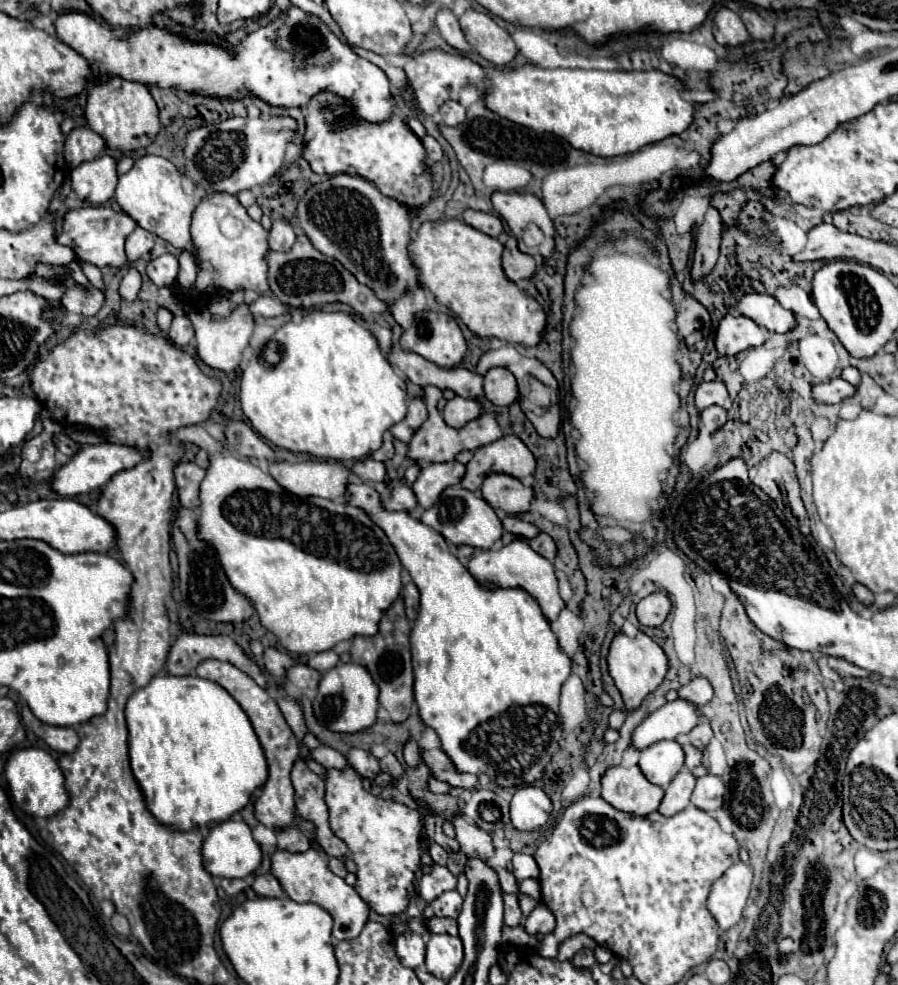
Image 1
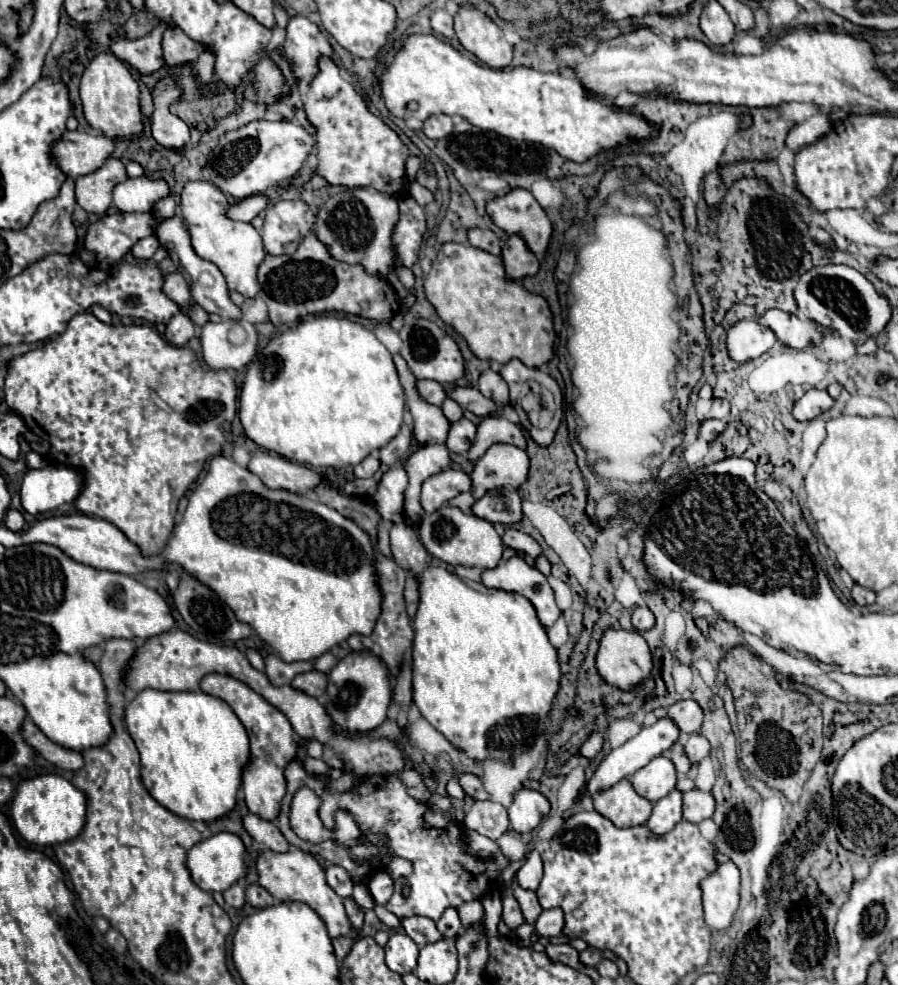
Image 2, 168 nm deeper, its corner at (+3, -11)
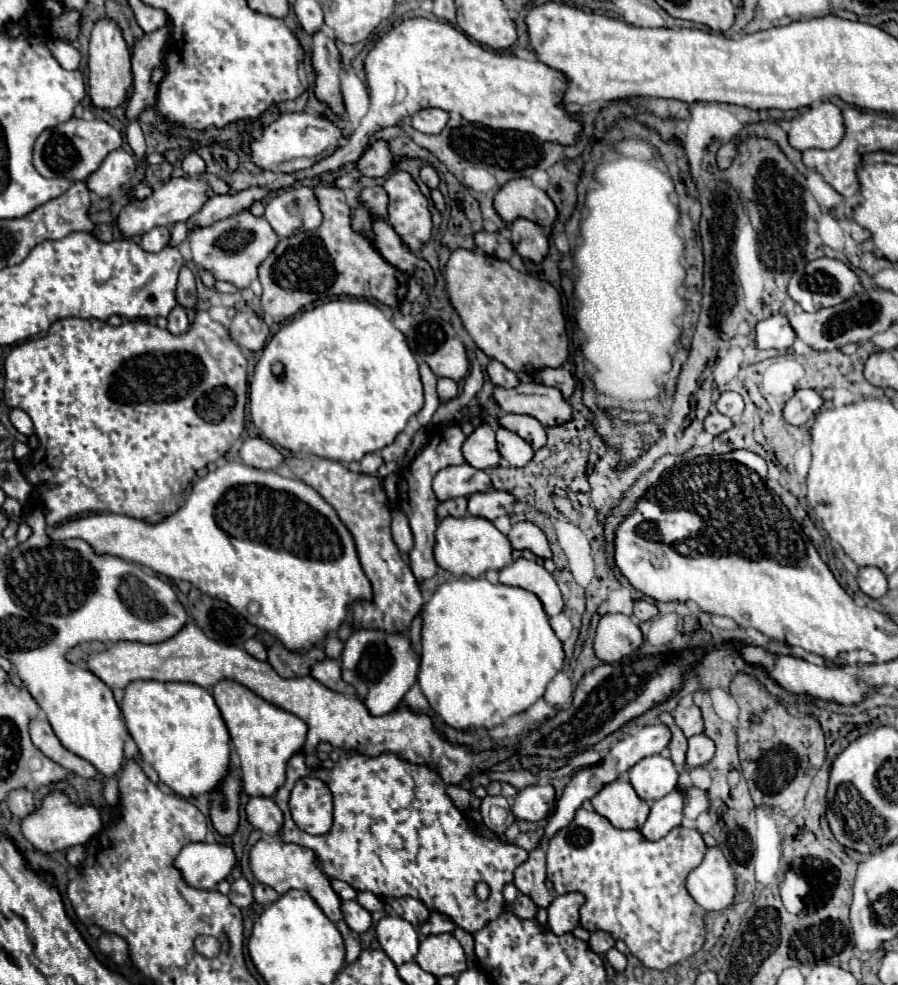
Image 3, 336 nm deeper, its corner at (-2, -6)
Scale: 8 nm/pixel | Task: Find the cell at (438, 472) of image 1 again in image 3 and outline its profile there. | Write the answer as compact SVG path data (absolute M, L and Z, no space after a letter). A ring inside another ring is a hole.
M467 462L461 466L443 468L433 478L433 492L439 502L457 496L471 496L475 492L487 492L489 488L491 488L489 476Z

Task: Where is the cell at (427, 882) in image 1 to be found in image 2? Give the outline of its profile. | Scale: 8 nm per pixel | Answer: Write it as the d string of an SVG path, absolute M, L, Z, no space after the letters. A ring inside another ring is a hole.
M298 761L288 763L288 767L284 771L284 777L288 781L288 791L286 791L286 795L282 799L282 805L280 805L278 829L282 831L282 835L286 837L290 845L296 845L298 849L302 849L306 853L322 857L324 863L344 867L350 873L350 877L358 883L368 881L368 875L372 875L382 865L386 867L392 857L402 857L402 859L412 861L414 871L408 877L400 877L400 879L394 881L394 895L388 901L388 911L392 911L400 919L410 917L410 915L422 915L422 917L430 917L430 919L438 921L442 917L442 911L446 911L446 907L458 909L462 903L480 899L486 893L490 893L492 887L496 885L496 881L500 879L500 873L504 871L504 867L510 863L510 859L502 853L494 853L490 857L478 857L478 855L468 853L466 847L464 847L462 835L460 835L460 823L456 819L456 811L454 809L434 811L428 803L416 801L414 797L408 795L406 785L400 781L398 775L370 775L370 777L362 779L362 785L358 785L358 791L350 789L350 791L342 791L342 793L330 791L326 787L328 779L308 775ZM300 787L310 787L312 791L316 791L322 797L320 817L322 817L322 821L328 829L336 827L334 813L338 809L344 809L344 811L352 813L352 817L356 819L362 833L370 831L370 833L382 835L378 855L374 859L356 861L334 839L324 841L320 845L312 845L304 839L298 839L298 835L290 827L289 817L292 795ZM404 885L410 887L410 897L408 899L402 897L402 887Z

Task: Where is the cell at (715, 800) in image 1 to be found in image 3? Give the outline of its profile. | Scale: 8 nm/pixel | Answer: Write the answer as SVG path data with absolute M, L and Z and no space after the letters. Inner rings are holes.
M689 788L685 792L685 810L683 810L683 816L695 820L701 812L707 812L707 810L709 810L707 792L703 792L699 788Z

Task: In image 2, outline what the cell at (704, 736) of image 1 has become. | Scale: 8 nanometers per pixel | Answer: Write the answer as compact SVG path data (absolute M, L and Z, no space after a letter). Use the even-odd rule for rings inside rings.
M692 733L684 745L684 751L690 759L690 763L700 763L704 757L708 757L710 753L710 743L706 737L698 735L698 733Z

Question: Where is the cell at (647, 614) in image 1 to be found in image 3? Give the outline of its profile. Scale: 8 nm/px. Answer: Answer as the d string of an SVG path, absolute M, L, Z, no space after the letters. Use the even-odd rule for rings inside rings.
M643 600L635 602L635 608L633 608L633 616L635 616L639 622L645 622L645 620L655 618L657 612L659 612L659 610L657 610L655 604L651 604L651 602L643 602Z

